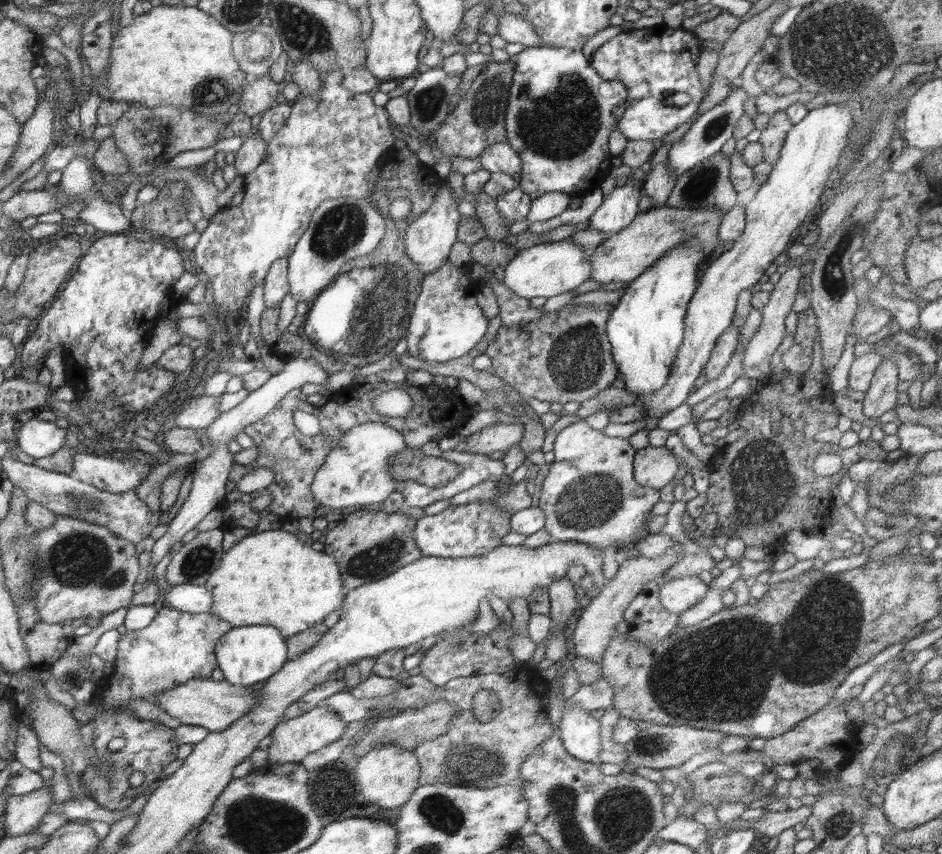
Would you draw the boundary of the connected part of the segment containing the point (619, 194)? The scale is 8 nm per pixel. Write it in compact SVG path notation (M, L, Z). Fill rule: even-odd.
M632 182L616 187L589 218L590 228L605 234L624 230L640 213L641 195L640 185Z

